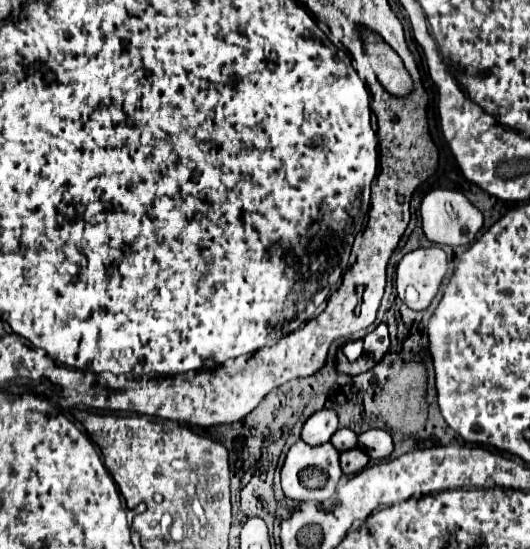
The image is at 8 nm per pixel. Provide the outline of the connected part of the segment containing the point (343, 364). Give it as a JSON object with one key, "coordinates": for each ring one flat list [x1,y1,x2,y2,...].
{"coordinates":[[380,323,374,331,370,331,364,337,364,353,356,359,356,361,348,361,344,357,344,353,336,353,336,369,338,373,344,375,360,375,370,371,388,351,390,347,390,339,388,339,388,327,386,323]]}

